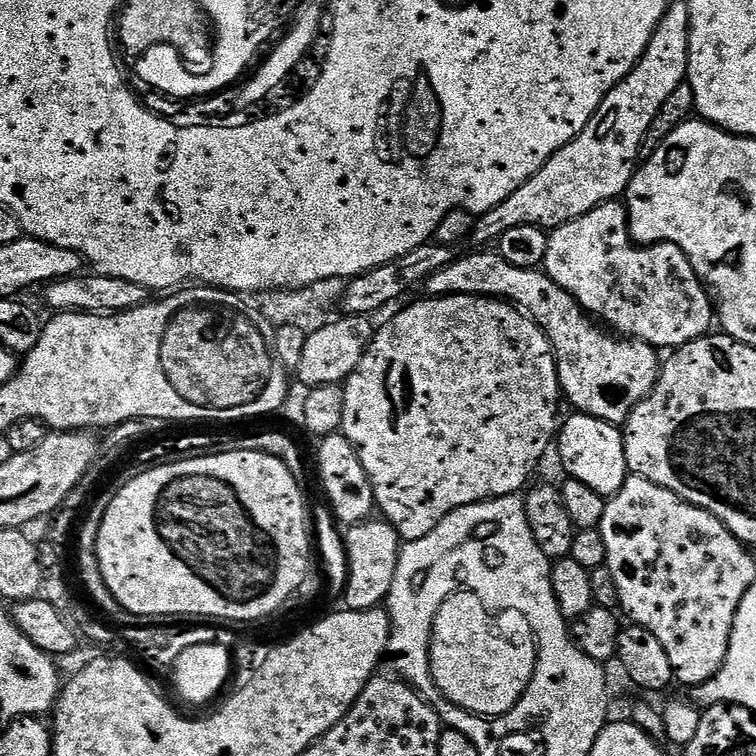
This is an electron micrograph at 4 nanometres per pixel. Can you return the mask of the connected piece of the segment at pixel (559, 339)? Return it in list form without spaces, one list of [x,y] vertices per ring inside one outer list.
[[[496,250],[472,251],[476,252],[461,260],[460,257],[453,259],[451,264],[439,268],[424,281],[423,291],[428,291],[425,293],[432,298],[487,296],[519,306],[552,342],[556,369],[560,375],[560,390],[567,403],[569,400],[577,412],[623,426],[634,406],[638,406],[638,402],[646,399],[656,387],[662,367],[661,353],[646,342],[621,338],[597,326],[580,303],[569,292],[562,290],[562,286],[555,284],[543,270],[510,266],[510,262],[506,262],[506,258],[502,258]]]

